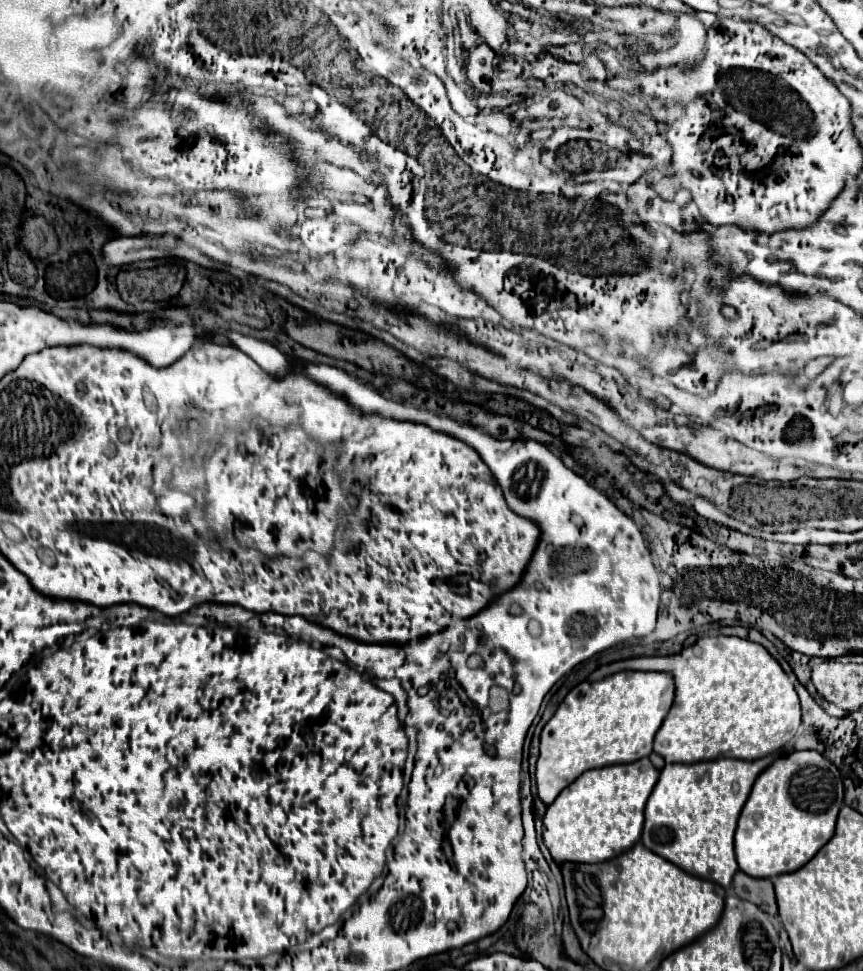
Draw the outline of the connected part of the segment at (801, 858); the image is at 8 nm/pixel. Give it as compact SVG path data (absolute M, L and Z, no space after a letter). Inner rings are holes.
M792 751L788 755L782 755L758 775L752 793L740 813L734 841L736 861L740 869L752 877L766 877L766 879L800 869L832 839L836 817L840 813L842 803L844 803L844 785L840 771L824 755L820 755L818 751Z

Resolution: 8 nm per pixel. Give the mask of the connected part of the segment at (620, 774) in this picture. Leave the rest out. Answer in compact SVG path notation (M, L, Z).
M638 759L626 765L608 765L600 769L590 769L582 773L570 787L566 787L544 815L544 843L556 863L574 861L574 863L600 863L616 857L618 853L630 849L638 843L642 825L644 825L644 805L658 781L658 769L650 759Z

